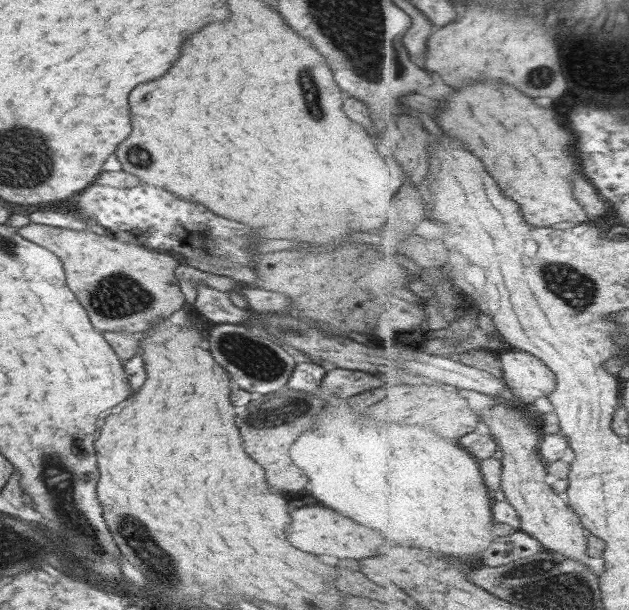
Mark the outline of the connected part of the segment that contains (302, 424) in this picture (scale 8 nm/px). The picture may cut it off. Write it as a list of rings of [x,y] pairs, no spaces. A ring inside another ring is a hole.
[[[304,414],[299,417],[293,415],[290,424],[280,424],[280,426],[272,426],[272,428],[246,428],[246,430],[240,430],[244,452],[248,456],[252,456],[252,460],[256,460],[264,468],[266,482],[270,486],[276,486],[276,488],[286,490],[286,492],[298,492],[306,484],[306,476],[302,476],[302,472],[288,458],[288,446],[292,444],[292,440],[296,440],[296,436],[300,432],[306,432],[310,428],[310,424],[312,424],[312,418]]]

